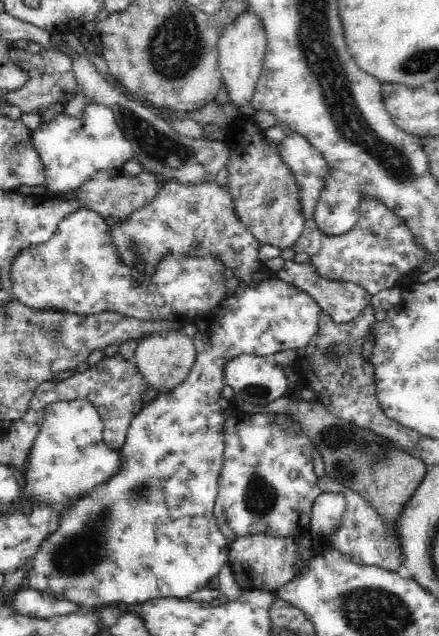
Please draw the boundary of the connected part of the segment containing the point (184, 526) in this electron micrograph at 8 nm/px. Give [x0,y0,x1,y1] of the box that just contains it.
[25,276,321,608]

